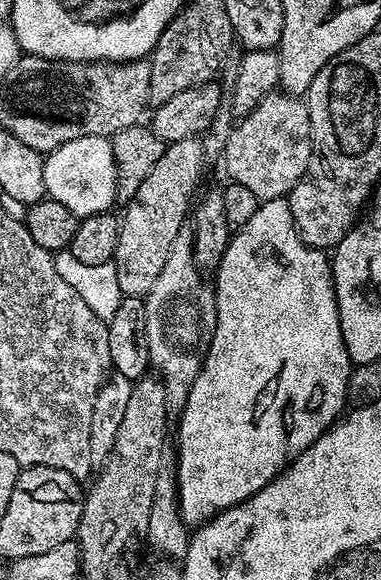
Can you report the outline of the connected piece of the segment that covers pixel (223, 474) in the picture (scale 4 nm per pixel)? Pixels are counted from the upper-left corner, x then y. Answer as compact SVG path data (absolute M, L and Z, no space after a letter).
M286 197L268 198L260 201L257 212L253 212L252 218L245 220L245 224L232 233L231 241L227 243L225 256L221 256L215 276L213 285L215 287L215 303L217 304L217 332L213 336L211 347L205 356L197 380L193 380L193 388L189 388L187 403L183 405L183 409L178 415L178 418L180 417L179 466L177 465L179 514L191 528L211 521L222 510L233 508L237 504L249 500L257 492L261 492L261 488L265 488L278 474L282 474L334 422L339 421L345 410L343 405L348 405L349 402L347 385L353 369L353 363L345 348L345 340L341 332L337 296L331 275L331 259L324 251L305 244L305 240L301 238L295 227L293 212L289 208Z

